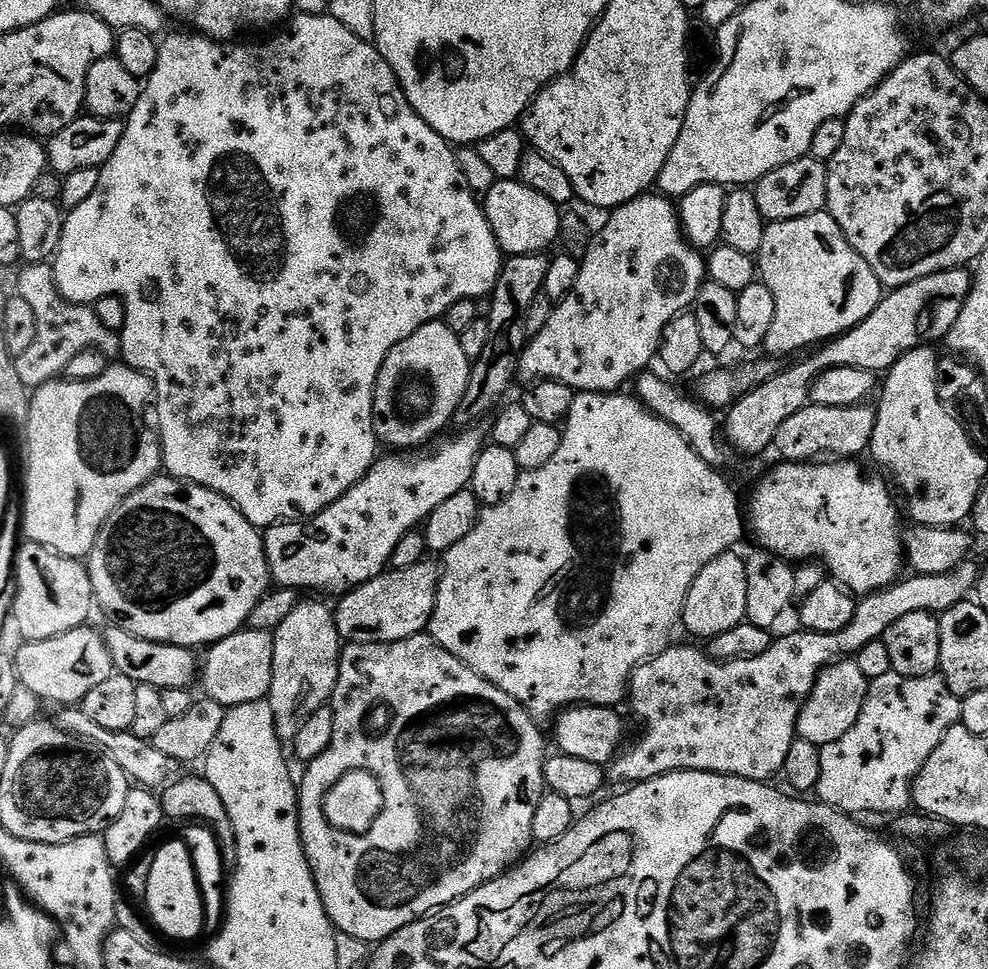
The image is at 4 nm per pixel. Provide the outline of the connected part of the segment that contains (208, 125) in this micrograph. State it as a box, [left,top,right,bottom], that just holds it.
[51,14,505,530]

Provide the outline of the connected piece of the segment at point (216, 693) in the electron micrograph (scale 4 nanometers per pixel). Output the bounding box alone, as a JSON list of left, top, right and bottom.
[198,627,274,710]

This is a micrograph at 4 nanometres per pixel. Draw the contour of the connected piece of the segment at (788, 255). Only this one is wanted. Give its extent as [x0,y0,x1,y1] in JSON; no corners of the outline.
[758,210,882,358]

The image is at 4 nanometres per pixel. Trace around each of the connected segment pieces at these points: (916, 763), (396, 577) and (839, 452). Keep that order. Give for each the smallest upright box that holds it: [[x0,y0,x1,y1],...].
[[815,671,961,817],[334,562,440,644],[774,403,875,464]]

